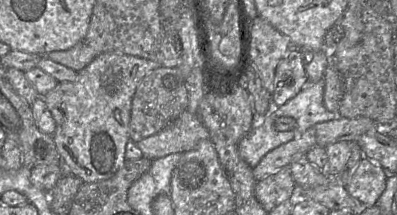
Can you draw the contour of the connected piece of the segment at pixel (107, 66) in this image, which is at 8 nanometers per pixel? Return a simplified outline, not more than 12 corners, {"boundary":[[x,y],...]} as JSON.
{"boundary":[[105,52],[43,97],[67,173],[123,166],[134,93],[159,67]]}

